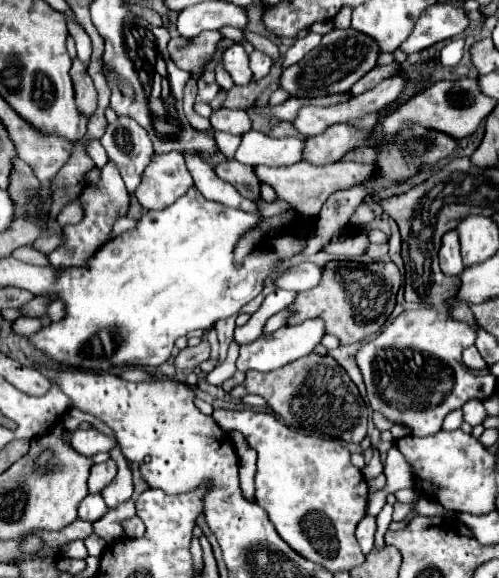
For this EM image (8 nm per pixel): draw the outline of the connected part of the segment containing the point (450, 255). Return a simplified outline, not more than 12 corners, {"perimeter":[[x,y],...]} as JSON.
{"perimeter":[[456,230],[444,234],[440,268],[446,276],[464,270]]}

